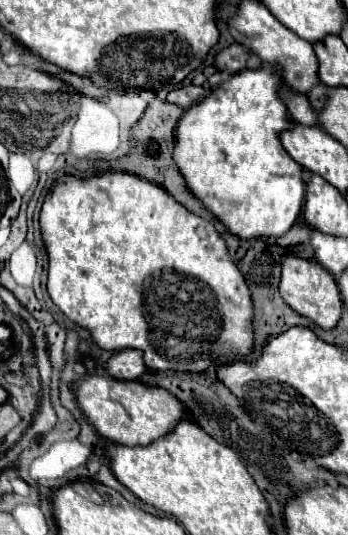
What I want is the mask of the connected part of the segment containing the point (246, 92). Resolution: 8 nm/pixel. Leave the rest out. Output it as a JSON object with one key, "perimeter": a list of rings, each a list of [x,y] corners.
{"perimeter":[[[279,66],[241,70],[215,88],[207,98],[187,108],[177,124],[173,158],[181,174],[185,174],[187,186],[191,186],[191,192],[229,228],[229,232],[245,240],[285,234],[295,224],[303,206],[303,168],[293,162],[279,142],[279,134],[291,128],[287,106],[279,98],[279,90],[283,88],[285,80]]]}

